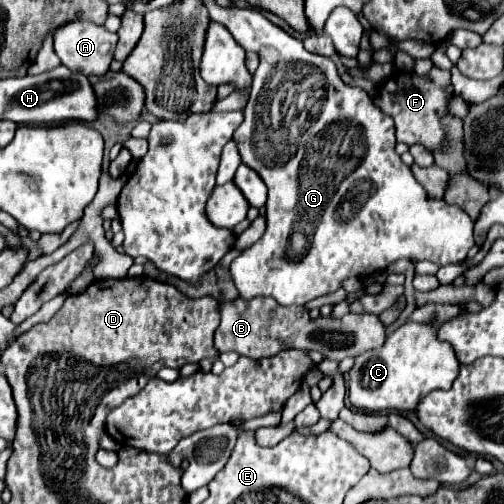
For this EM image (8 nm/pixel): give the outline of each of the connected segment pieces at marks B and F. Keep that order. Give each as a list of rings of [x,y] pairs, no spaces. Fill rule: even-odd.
[[[257,296],[253,300],[237,298],[221,304],[221,324],[215,332],[215,346],[221,352],[233,350],[249,358],[265,358],[279,354],[285,348],[319,350],[329,360],[343,360],[359,356],[367,350],[385,344],[385,326],[375,314],[345,314],[343,318],[317,318],[311,320],[309,312],[301,306],[279,306],[273,298]]]
[[[433,66],[427,76],[405,76],[397,74],[391,76],[387,82],[383,82],[377,88],[377,94],[373,102],[391,118],[395,120],[397,128],[397,142],[407,142],[407,144],[423,144],[429,152],[435,152],[443,148],[445,144],[445,126],[443,118],[451,116],[451,102],[453,96],[445,88],[451,84],[451,72],[441,70]]]

